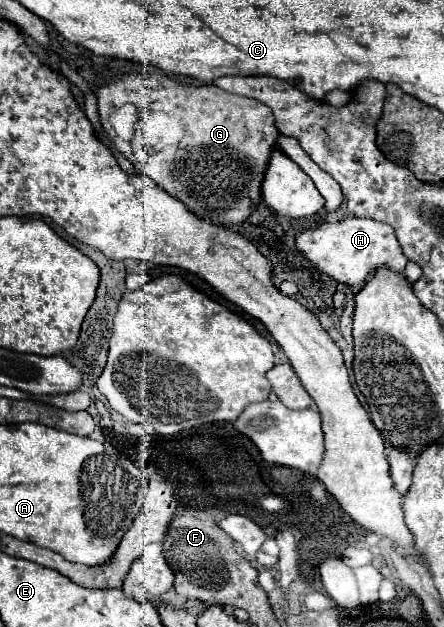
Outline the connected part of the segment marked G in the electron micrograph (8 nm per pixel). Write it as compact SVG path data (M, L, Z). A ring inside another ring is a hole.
M131 73L125 75L121 79L115 79L107 85L103 85L97 93L97 105L99 105L99 115L101 115L101 123L111 139L111 143L117 147L119 153L123 153L141 173L149 175L155 183L159 183L167 193L171 193L173 197L177 197L179 201L183 201L191 211L195 211L199 217L209 219L213 223L219 225L227 225L227 223L241 223L251 215L251 209L257 205L257 201L261 199L261 181L263 181L263 173L267 169L267 161L271 155L271 149L275 147L275 141L279 139L279 131L275 127L275 117L271 113L271 109L267 109L267 105L255 101L255 99L247 99L241 95L233 95L227 93L223 89L219 89L217 85L183 85L175 79L169 79L167 75L161 73Z

